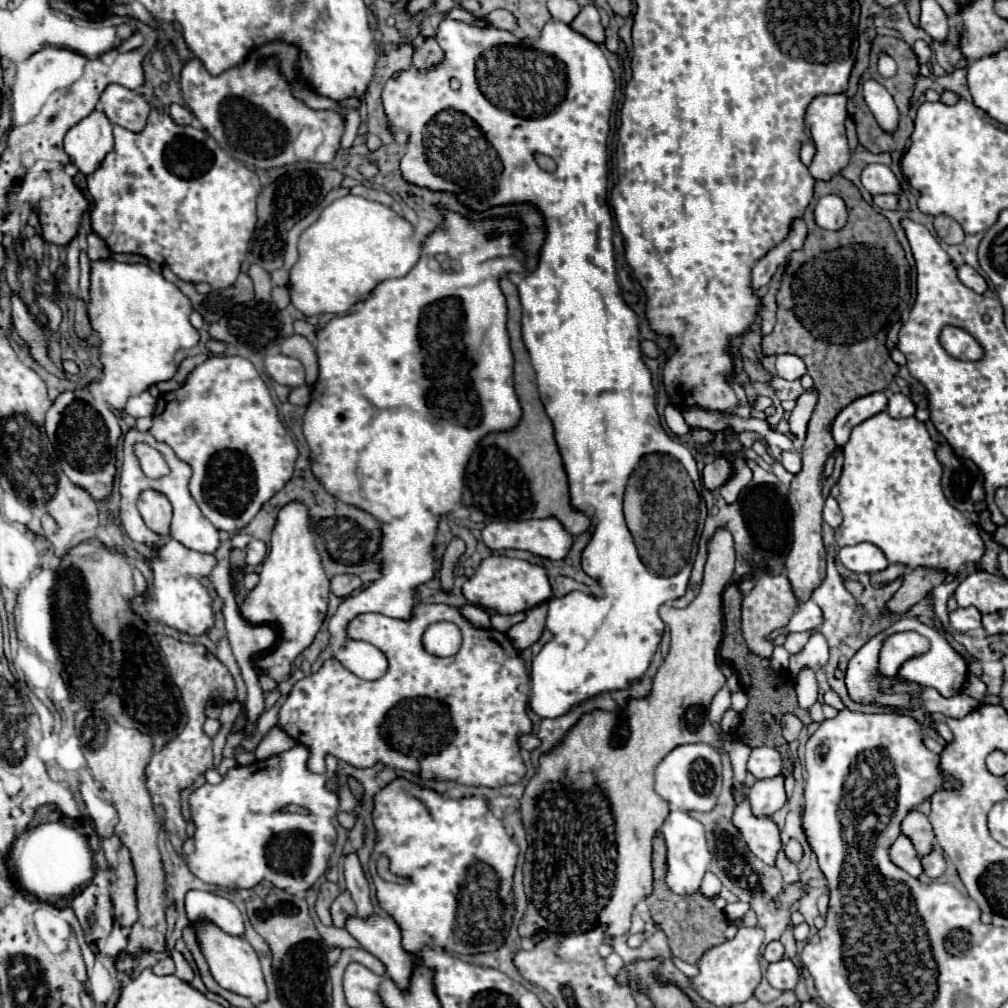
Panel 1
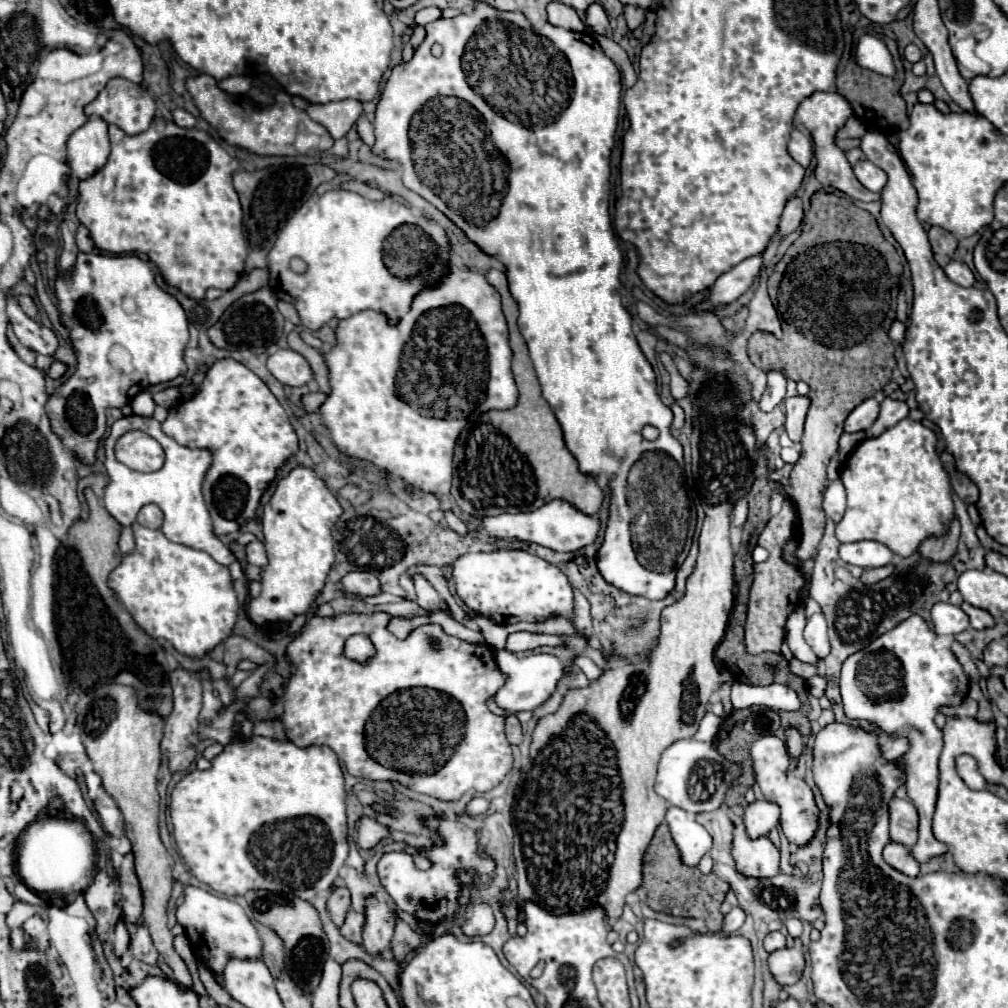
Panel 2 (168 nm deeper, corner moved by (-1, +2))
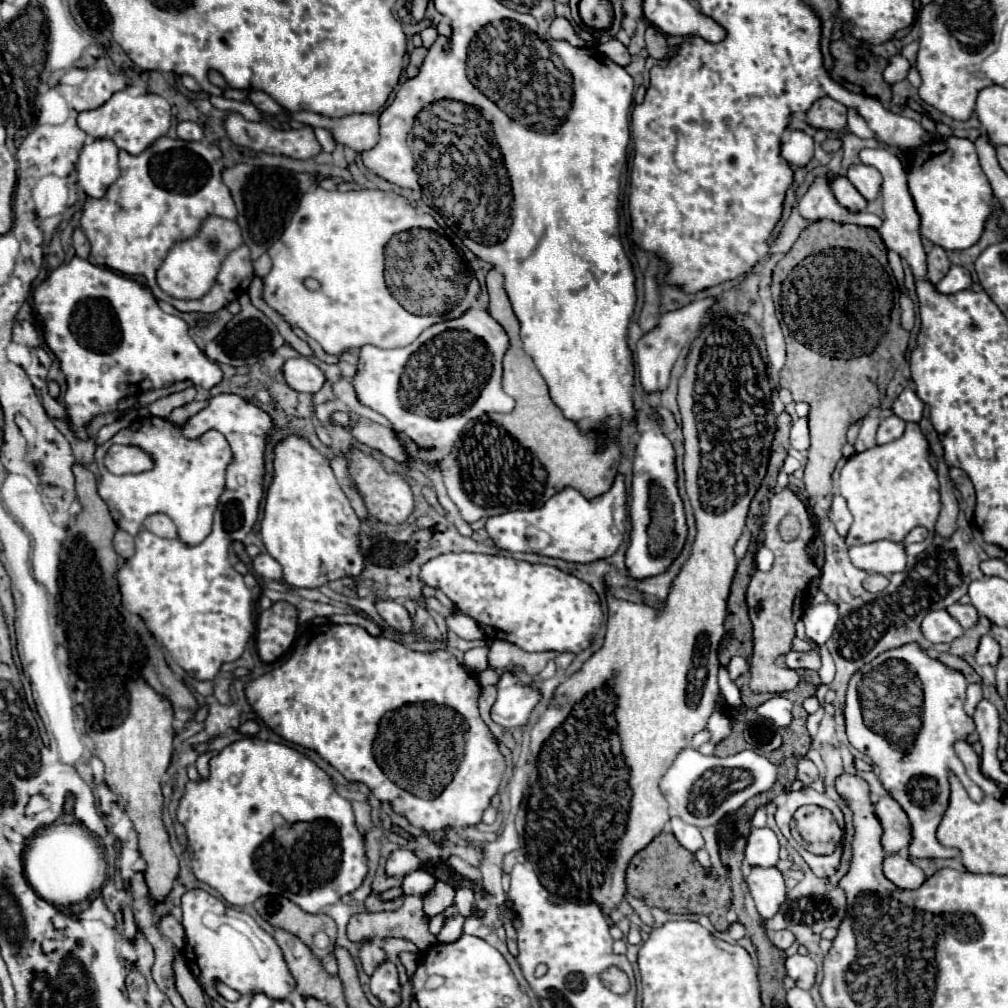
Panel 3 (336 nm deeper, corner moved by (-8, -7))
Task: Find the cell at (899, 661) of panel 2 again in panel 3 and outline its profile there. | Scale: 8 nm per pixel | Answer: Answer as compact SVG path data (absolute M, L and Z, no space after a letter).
M909 643L905 647L897 647L893 651L881 653L877 659L861 667L849 681L847 689L847 705L845 705L845 721L847 721L847 737L849 743L865 753L873 761L873 771L877 773L881 785L887 793L903 807L911 823L911 845L909 855L919 859L935 859L935 857L959 857L957 849L943 847L937 837L937 825L949 803L949 775L953 773L963 787L967 789L971 801L983 801L983 791L977 787L967 775L965 767L955 753L957 741L967 741L967 735L975 731L975 723L965 713L965 691L967 679L959 671L947 669L937 659L929 657L921 647Z

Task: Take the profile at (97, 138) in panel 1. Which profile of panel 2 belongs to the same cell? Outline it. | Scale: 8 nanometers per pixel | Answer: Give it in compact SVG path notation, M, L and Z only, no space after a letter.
M90 116L88 122L68 138L68 164L72 174L84 180L100 170L106 164L108 156L108 124L98 116Z

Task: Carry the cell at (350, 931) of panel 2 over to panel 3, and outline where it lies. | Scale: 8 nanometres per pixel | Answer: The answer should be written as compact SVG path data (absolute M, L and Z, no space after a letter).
M377 941L373 943L361 943L361 963L363 963L363 971L371 977L373 971L377 969L377 965L381 965L385 961L385 951L381 949L381 945Z

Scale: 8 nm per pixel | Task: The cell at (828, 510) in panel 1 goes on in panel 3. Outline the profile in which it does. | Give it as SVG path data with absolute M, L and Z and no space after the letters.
M835 495L835 497L833 497L831 517L829 517L829 519L831 519L833 525L837 527L837 533L839 533L841 537L847 537L849 527L851 527L851 523L853 523L853 517L851 517L849 509L845 507L845 499L841 499L841 495Z

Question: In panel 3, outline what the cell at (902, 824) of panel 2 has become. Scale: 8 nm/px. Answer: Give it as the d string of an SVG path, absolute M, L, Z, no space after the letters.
M883 795L875 803L875 817L881 823L883 835L881 845L887 853L905 853L909 847L911 831L909 831L909 819L905 811L901 811L901 805L891 797Z

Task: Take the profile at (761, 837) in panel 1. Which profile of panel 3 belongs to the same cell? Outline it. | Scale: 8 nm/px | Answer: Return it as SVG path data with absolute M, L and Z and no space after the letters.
M753 867L747 881L749 895L755 901L755 909L763 921L771 919L785 901L785 881L775 867Z

